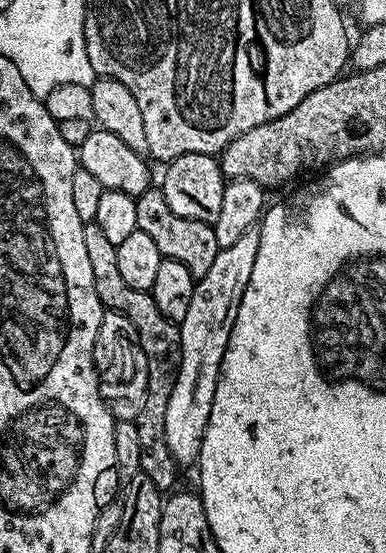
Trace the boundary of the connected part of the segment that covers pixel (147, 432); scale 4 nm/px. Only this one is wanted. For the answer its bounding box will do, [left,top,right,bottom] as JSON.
[83,222,181,489]

